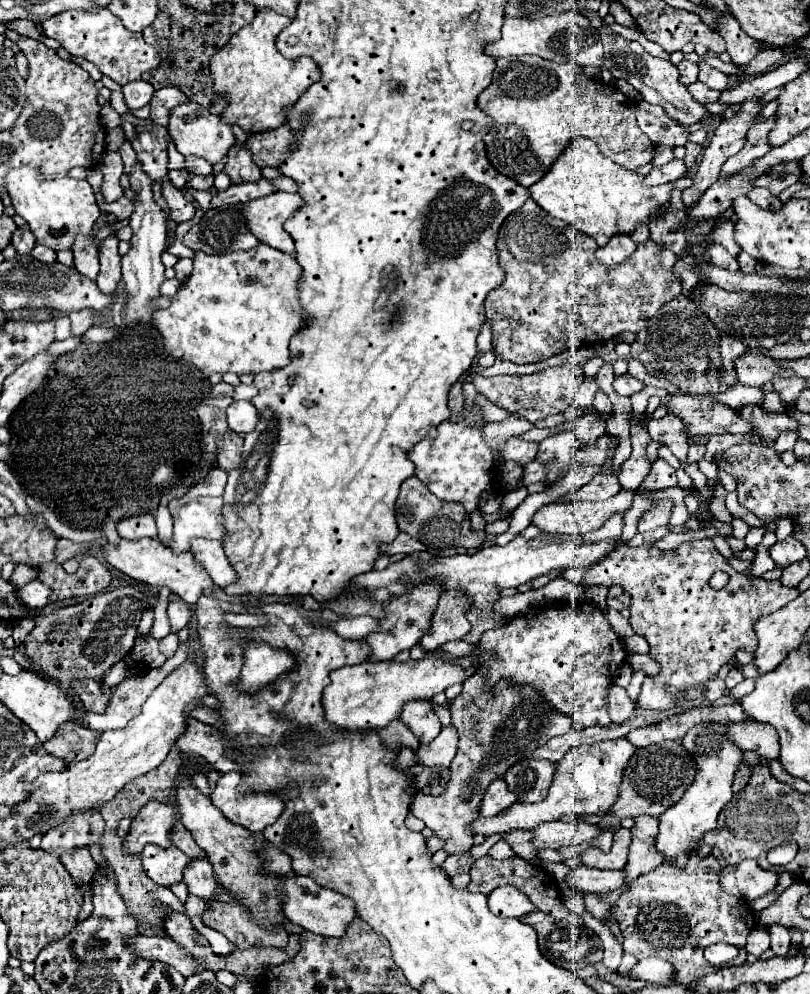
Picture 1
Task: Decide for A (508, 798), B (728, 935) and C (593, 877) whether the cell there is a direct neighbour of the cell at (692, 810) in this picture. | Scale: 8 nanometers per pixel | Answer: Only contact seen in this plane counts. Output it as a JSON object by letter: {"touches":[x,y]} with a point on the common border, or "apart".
{"A":"apart","B":{"touches":[676,865]},"C":"apart"}

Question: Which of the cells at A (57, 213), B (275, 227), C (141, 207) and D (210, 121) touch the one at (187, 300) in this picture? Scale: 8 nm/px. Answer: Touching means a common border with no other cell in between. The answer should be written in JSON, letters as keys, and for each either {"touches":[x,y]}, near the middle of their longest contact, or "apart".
{"A":"apart","B":{"touches":[278,249]},"C":{"touches":[151,318]},"D":"apart"}

